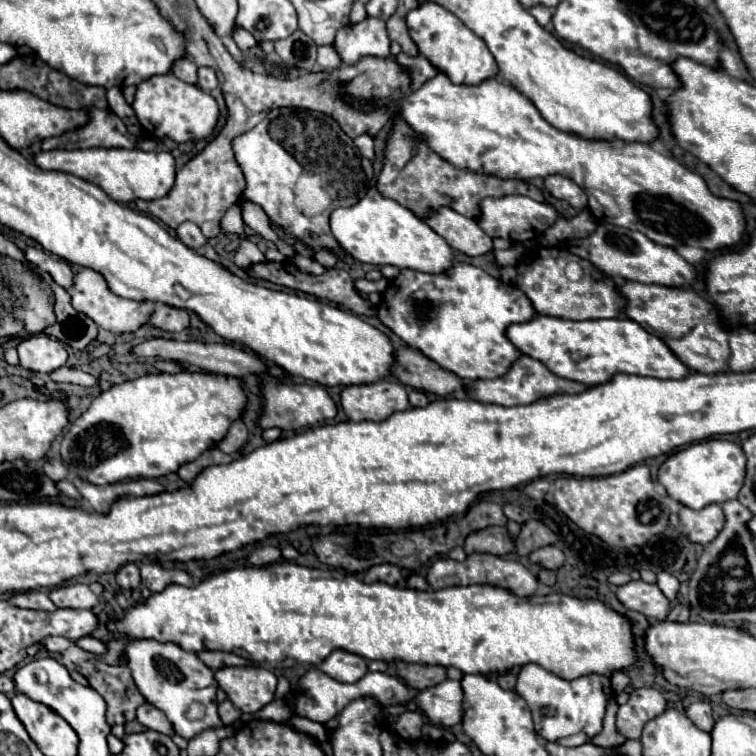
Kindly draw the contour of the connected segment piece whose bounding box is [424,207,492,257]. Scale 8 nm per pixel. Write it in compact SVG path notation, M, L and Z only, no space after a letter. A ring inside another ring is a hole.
M440 207L440 211L424 217L424 221L456 251L474 257L492 249L492 239L480 229L480 225L474 219L452 211L450 207Z

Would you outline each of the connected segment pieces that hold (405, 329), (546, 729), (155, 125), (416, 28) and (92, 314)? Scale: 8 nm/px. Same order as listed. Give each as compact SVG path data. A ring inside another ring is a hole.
M456 263L444 275L402 269L378 305L378 319L388 329L464 381L502 377L522 355L506 337L506 329L534 315L524 291L468 263Z
M534 663L524 665L520 669L516 681L516 693L526 701L528 709L532 711L536 733L546 741L558 741L562 737L576 735L584 725L594 725L594 723L602 725L608 701L606 697L614 695L611 681L606 675L584 675L580 679L566 681ZM603 690L610 690L610 693L602 695L605 693Z
M172 73L142 81L138 85L132 109L136 111L136 117L148 137L152 139L168 137L178 143L206 139L208 135L212 135L220 119L220 107L210 93L202 91L198 85L190 85L176 79Z
M422 3L418 9L410 11L406 17L410 37L416 41L420 53L444 75L450 77L452 83L456 85L478 85L486 79L492 79L498 75L498 65L486 47L486 43L462 21L440 7L438 3Z
M82 269L76 275L74 287L72 287L72 307L84 315L88 315L98 327L108 329L112 333L130 333L140 329L142 325L148 323L152 311L154 311L154 303L152 301L132 301L132 299L124 299L118 297L110 291L106 279L94 271L94 269Z

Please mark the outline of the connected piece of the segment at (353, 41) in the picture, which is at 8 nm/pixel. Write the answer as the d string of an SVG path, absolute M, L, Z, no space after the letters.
M366 17L362 23L342 27L336 33L334 47L346 65L352 65L362 57L388 57L390 39L386 23L382 19Z

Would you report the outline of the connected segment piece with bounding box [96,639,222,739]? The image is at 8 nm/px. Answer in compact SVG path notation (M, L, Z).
M112 639L106 643L106 653L96 655L106 663L116 663L120 653L126 653L128 665L132 669L132 679L138 685L138 691L146 697L148 703L166 713L174 725L176 735L192 739L208 727L222 727L216 713L216 679L214 671L208 669L196 653L188 653L176 643L156 643L154 639Z

